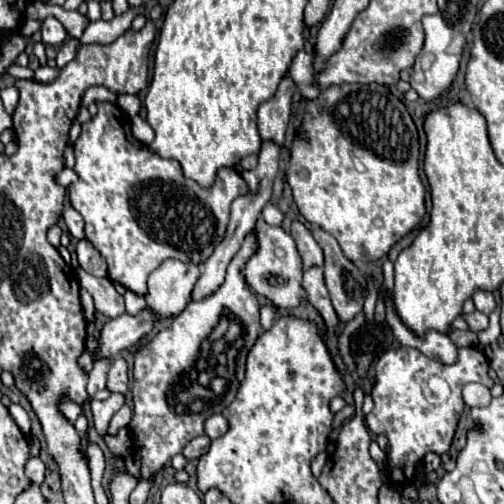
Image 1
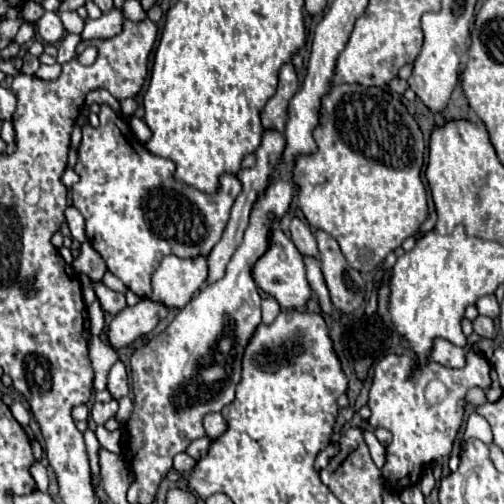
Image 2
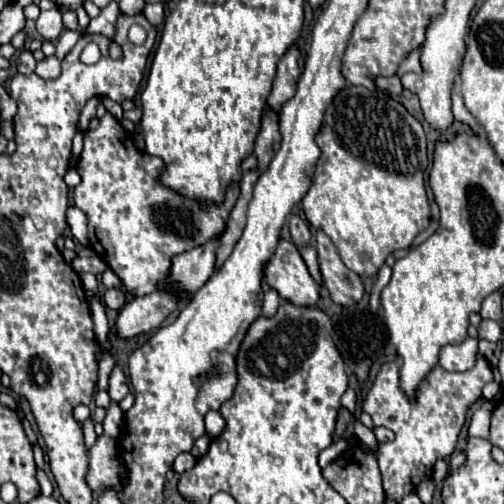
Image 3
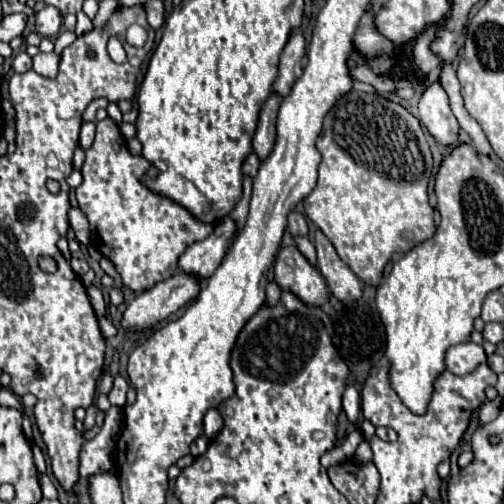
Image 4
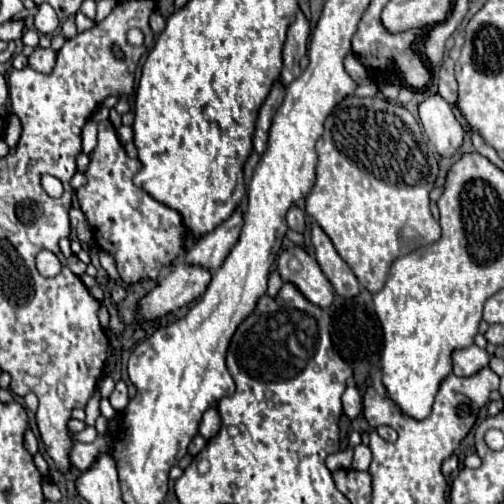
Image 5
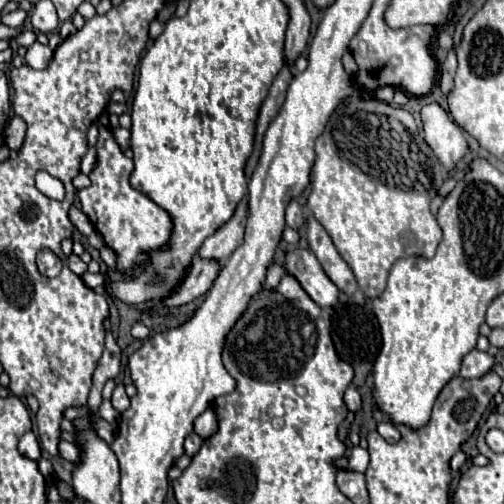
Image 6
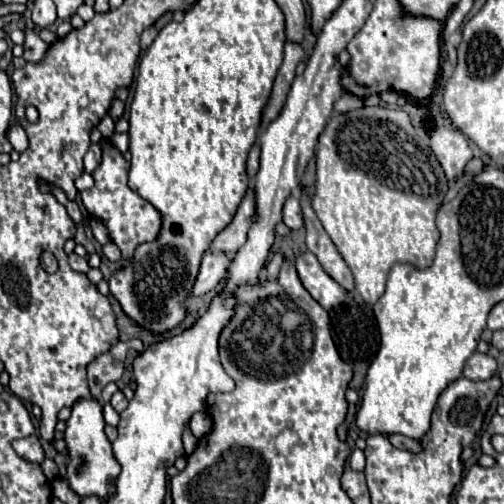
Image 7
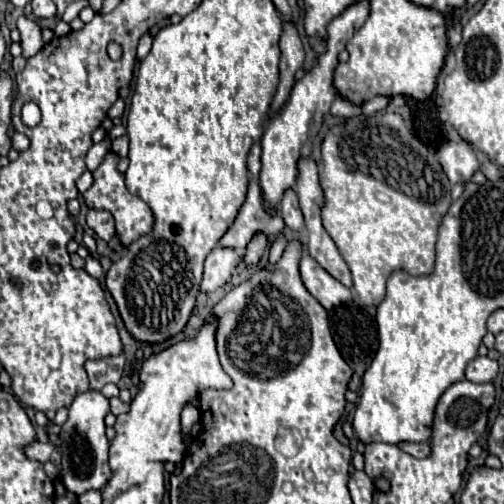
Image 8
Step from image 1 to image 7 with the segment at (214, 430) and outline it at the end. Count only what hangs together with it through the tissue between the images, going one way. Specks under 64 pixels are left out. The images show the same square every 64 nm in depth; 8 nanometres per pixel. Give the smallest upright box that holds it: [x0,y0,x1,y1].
[190,412,212,438]

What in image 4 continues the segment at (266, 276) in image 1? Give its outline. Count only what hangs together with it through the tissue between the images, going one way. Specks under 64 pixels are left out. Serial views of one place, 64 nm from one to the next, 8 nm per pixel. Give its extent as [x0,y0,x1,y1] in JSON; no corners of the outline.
[274,246,328,306]

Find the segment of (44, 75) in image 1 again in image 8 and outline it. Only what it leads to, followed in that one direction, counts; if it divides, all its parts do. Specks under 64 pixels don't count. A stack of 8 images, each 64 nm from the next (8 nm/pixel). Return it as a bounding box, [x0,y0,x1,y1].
[18,18,44,58]

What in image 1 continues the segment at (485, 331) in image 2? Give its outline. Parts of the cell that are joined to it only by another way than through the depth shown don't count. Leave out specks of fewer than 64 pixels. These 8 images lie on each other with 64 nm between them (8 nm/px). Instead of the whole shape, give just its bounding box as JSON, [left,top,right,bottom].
[462,310,488,332]

